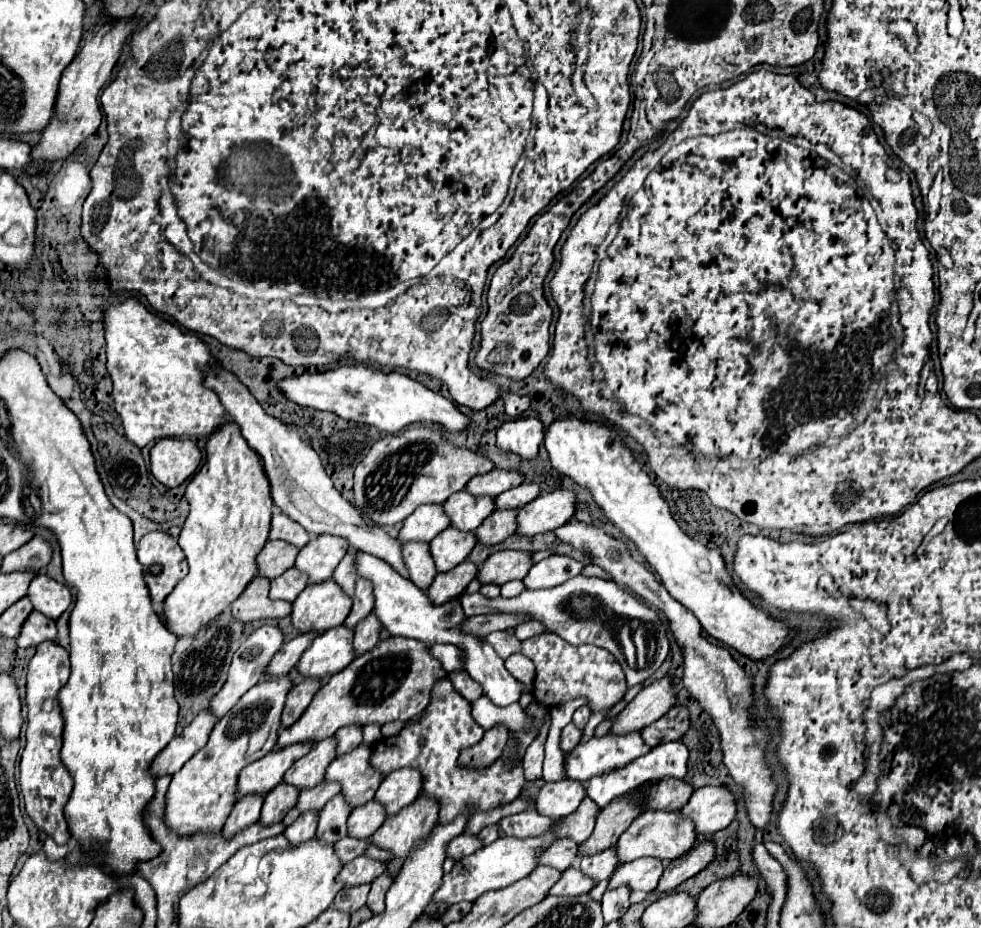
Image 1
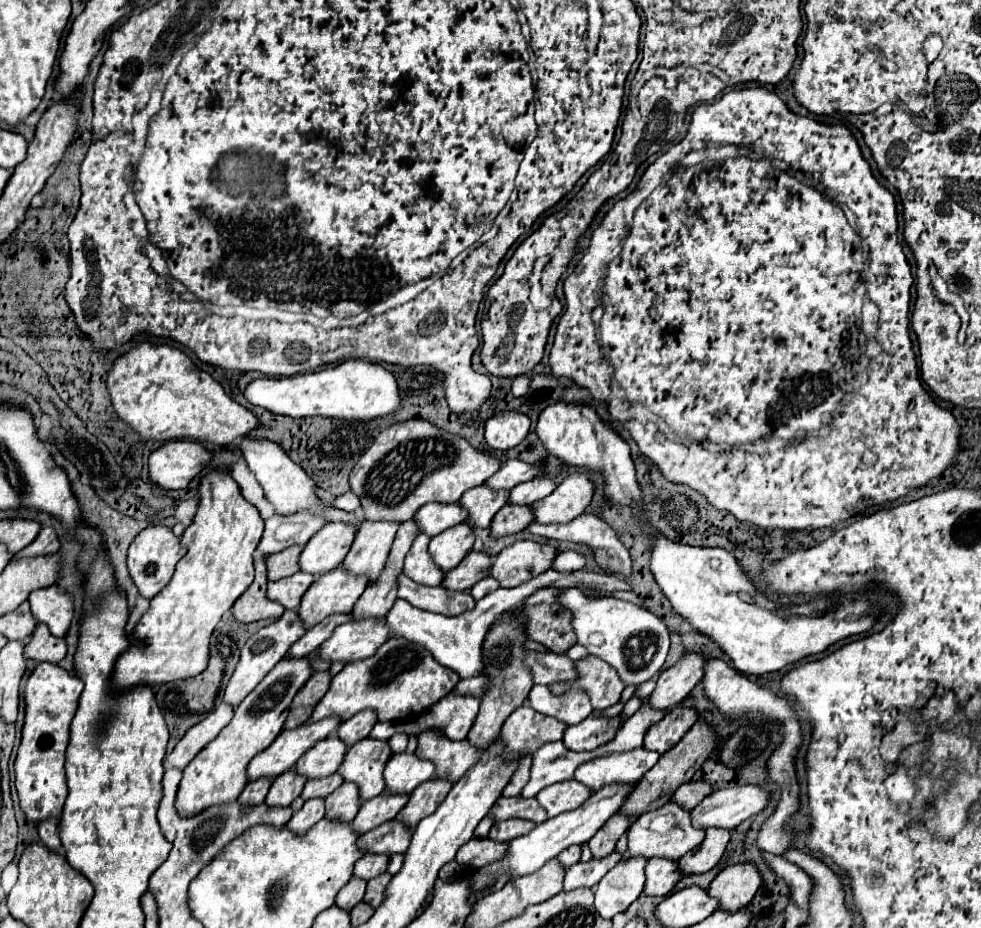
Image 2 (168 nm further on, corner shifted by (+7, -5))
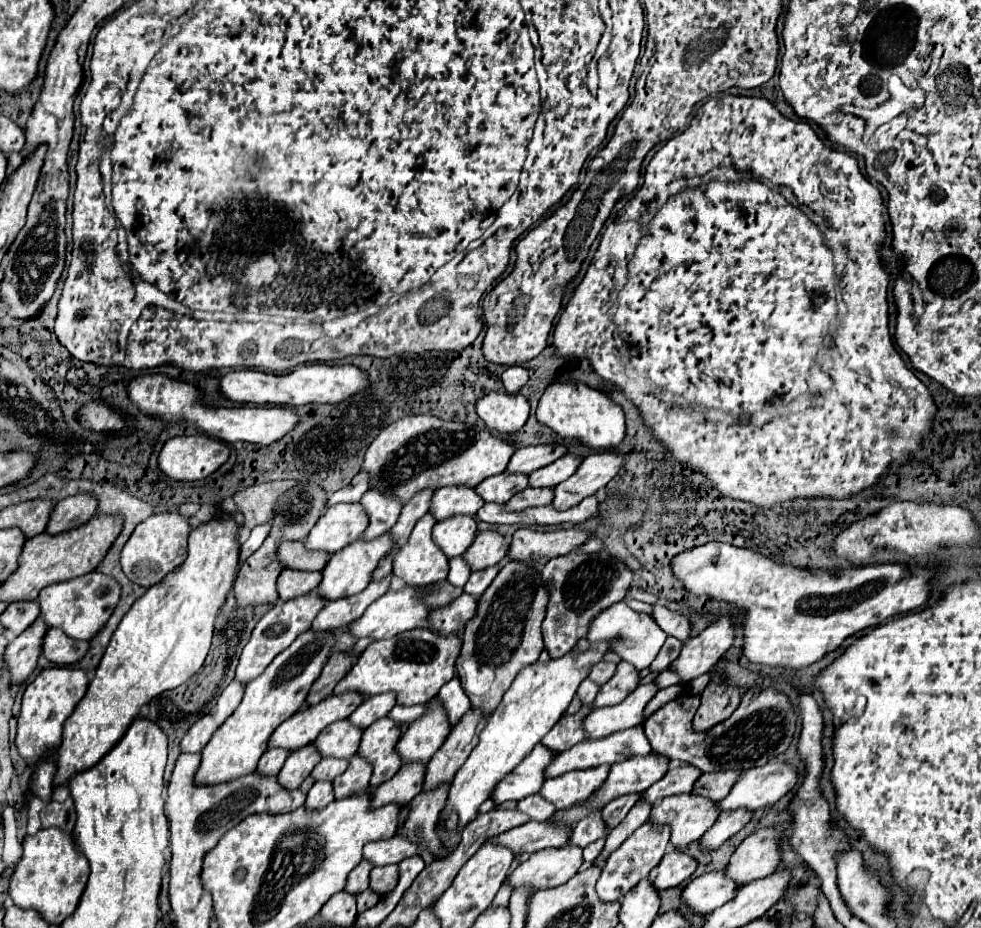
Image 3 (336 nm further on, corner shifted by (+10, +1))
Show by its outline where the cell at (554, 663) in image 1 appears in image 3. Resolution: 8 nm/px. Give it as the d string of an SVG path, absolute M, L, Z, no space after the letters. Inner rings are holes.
M620 661L614 677L600 685L598 697L594 699L594 707L610 707L622 703L626 695L638 687L638 681L638 671L630 663Z

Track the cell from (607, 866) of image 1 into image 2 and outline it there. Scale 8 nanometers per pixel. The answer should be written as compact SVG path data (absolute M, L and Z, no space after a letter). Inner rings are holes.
M615 813L589 841L589 849L593 853L595 859L601 859L605 855L609 855L609 851L615 849L617 839L629 829L631 821L625 813Z

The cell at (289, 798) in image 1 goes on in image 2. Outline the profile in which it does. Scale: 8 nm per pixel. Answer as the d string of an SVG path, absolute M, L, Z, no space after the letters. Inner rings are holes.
M295 769L281 773L273 781L273 787L269 789L265 803L269 803L271 807L273 805L291 805L301 795L305 781L307 781L307 777L299 775Z

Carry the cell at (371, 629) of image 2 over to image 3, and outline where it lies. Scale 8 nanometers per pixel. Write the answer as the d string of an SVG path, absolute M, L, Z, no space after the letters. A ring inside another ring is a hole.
M404 587L402 591L388 591L384 593L380 599L376 599L368 609L366 613L352 621L348 625L348 631L356 637L356 639L362 639L362 637L370 637L372 641L382 641L382 639L390 639L402 631L410 631L410 629L416 629L420 627L420 623L426 621L428 613L430 613L430 607L426 607L416 595L416 589L414 587Z

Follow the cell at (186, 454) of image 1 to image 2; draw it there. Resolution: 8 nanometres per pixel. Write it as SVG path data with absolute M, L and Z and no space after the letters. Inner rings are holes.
M167 441L149 457L149 475L163 489L185 489L213 459L197 441Z

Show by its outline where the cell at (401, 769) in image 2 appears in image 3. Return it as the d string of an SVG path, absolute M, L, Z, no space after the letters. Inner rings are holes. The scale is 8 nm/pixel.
M432 703L430 713L426 713L420 721L410 725L396 745L396 753L402 759L402 765L408 763L428 765L432 755L446 741L448 733L450 729L444 709L440 709L438 703Z

